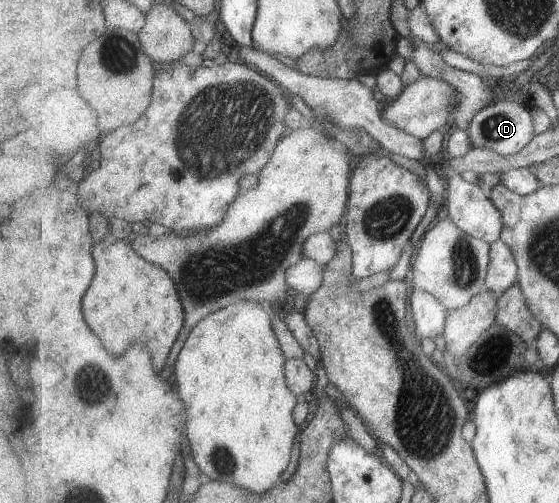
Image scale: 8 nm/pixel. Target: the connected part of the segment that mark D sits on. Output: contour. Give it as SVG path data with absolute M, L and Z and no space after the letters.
M509 99L493 102L477 112L467 130L472 141L472 147L489 148L504 156L518 154L536 136L533 115L531 115L531 103L527 100L518 102Z

